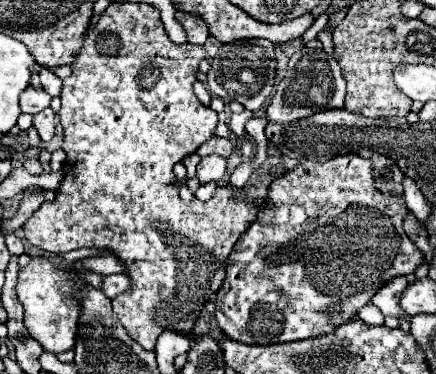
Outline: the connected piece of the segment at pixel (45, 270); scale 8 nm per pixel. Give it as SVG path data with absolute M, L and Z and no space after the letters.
M32 258L30 264L18 274L16 282L16 298L24 308L24 326L28 328L30 336L40 342L46 352L60 354L70 350L76 344L76 328L78 328L78 314L80 302L78 294L84 280L76 280L68 276L74 274L72 270L62 270L54 266L48 258Z

